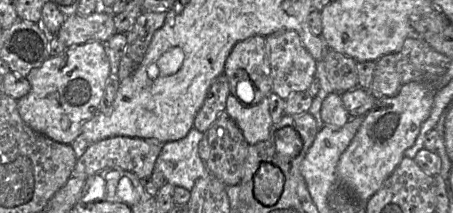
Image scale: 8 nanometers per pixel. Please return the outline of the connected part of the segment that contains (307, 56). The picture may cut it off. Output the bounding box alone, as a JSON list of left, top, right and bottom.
[265,32,317,100]

